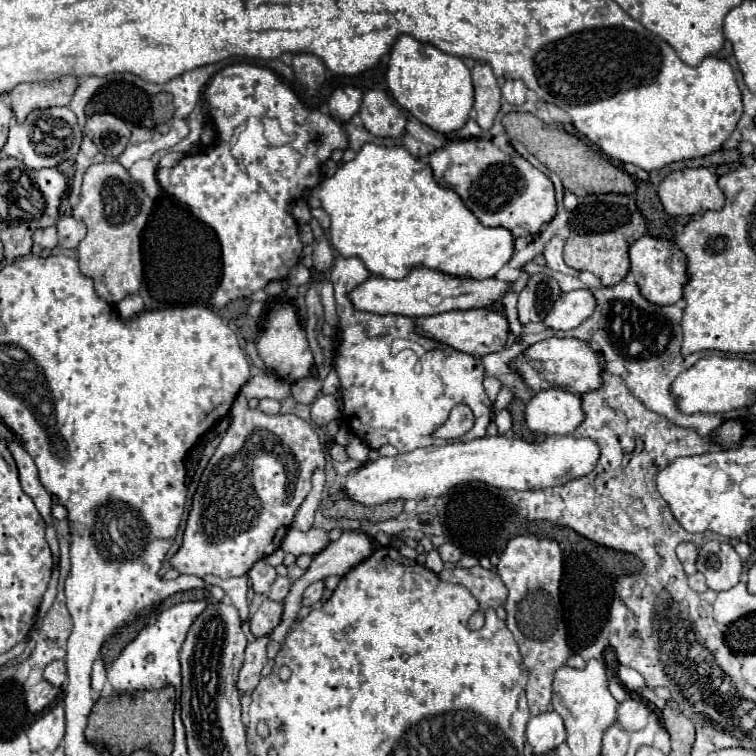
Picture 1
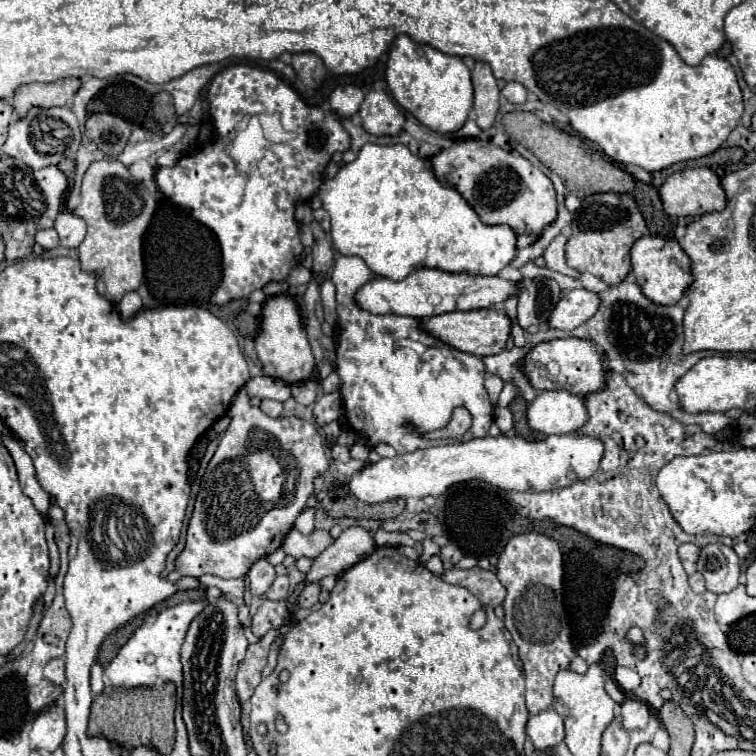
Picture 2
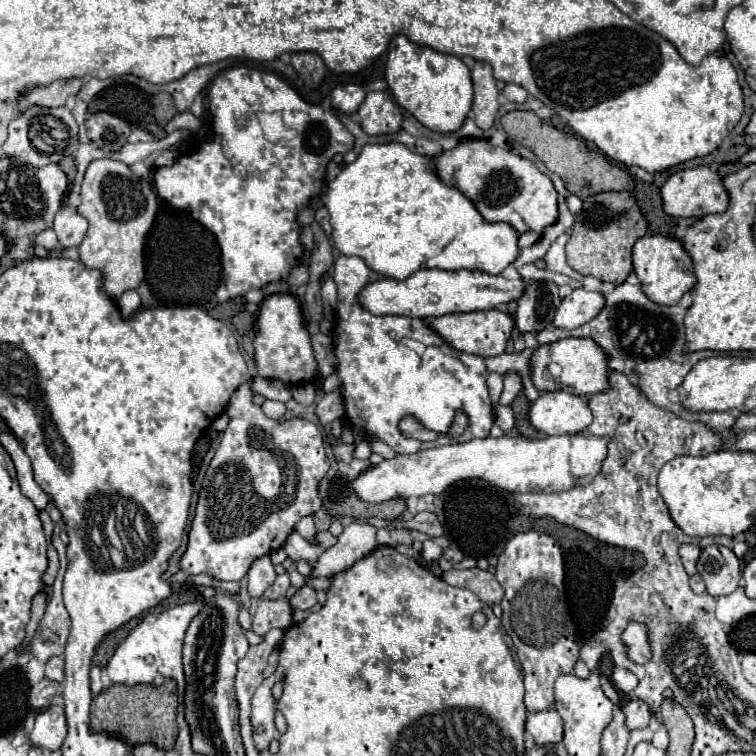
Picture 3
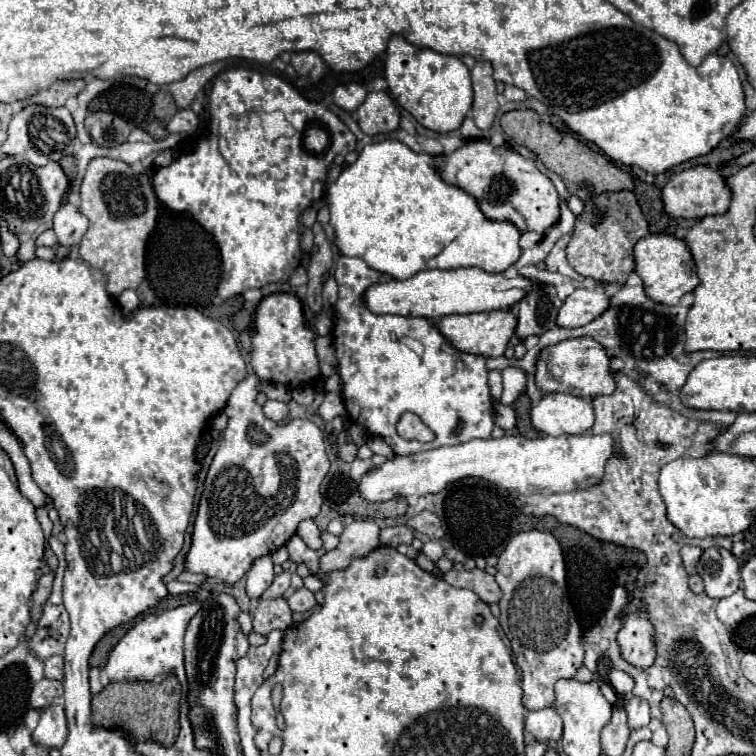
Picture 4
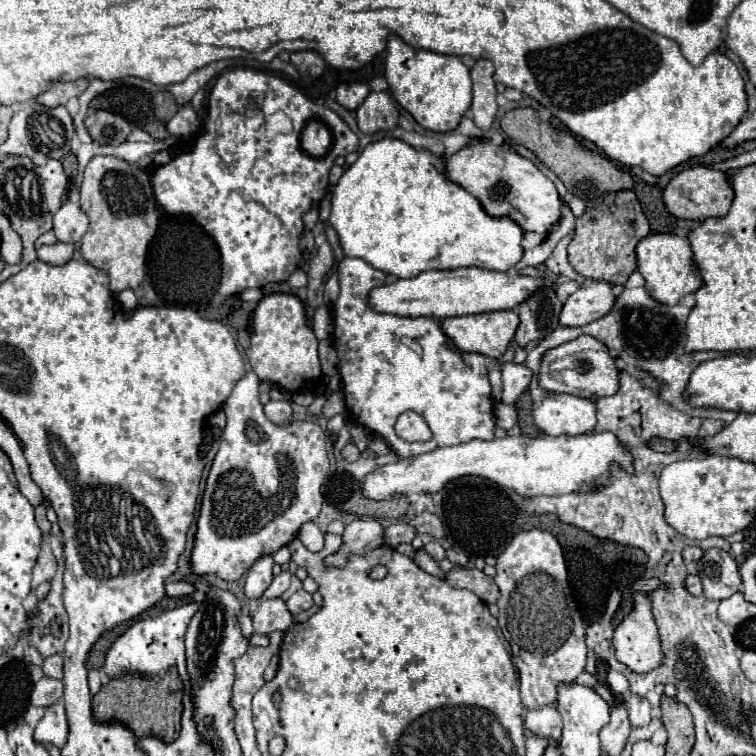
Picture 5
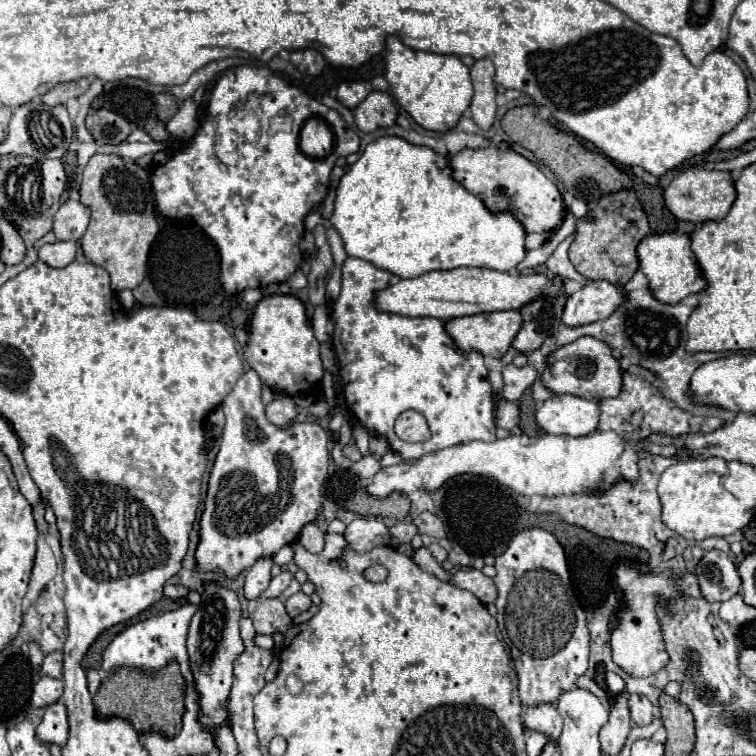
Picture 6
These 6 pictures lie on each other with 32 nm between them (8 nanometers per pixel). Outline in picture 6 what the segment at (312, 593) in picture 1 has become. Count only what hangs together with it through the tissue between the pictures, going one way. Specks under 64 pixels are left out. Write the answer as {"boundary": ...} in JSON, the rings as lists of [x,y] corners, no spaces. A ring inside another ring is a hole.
{"boundary":[[[302,590],[296,592],[296,594],[292,594],[292,596],[286,600],[286,610],[288,610],[288,614],[290,614],[292,618],[296,618],[296,616],[302,614],[302,612],[306,612],[310,606],[312,606],[312,600],[310,600],[310,596],[306,596]]]}

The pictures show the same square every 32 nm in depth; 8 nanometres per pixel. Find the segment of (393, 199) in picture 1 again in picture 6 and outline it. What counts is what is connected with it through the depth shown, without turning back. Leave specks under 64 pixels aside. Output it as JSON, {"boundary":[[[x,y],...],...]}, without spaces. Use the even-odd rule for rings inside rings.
{"boundary":[[[382,136],[364,148],[358,162],[350,166],[336,188],[330,222],[338,230],[348,256],[372,262],[376,268],[400,278],[416,278],[430,270],[460,266],[510,272],[526,256],[526,230],[510,212],[492,214],[478,196],[472,196],[450,176],[446,156],[424,146],[414,146],[398,136]]]}

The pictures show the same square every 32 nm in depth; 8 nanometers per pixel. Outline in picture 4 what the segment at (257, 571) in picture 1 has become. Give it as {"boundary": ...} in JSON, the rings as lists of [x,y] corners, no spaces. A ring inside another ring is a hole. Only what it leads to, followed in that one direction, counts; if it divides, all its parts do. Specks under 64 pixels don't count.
{"boundary":[[[270,556],[258,558],[246,574],[246,592],[250,598],[260,598],[264,590],[274,582],[274,564]]]}

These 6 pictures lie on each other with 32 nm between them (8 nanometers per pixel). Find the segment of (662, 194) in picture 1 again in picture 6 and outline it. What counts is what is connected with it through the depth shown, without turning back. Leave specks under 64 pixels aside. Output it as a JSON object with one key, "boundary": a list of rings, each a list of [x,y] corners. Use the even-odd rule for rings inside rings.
{"boundary":[[[688,168],[688,170],[684,170],[664,190],[666,208],[676,218],[690,220],[690,222],[722,220],[728,214],[734,200],[736,200],[736,190],[734,190],[732,174],[730,172],[718,172],[718,170],[704,170],[704,168]]]}

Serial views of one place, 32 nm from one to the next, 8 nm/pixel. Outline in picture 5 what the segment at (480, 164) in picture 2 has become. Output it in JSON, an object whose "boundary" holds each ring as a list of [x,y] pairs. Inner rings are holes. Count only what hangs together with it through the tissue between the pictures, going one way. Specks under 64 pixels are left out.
{"boundary":[[[484,140],[472,146],[464,146],[462,150],[446,158],[444,166],[446,166],[444,170],[446,178],[468,190],[472,196],[476,196],[484,212],[492,218],[508,216],[524,232],[538,232],[538,234],[546,234],[560,220],[562,202],[554,182],[546,178],[532,160],[520,156],[514,150],[504,150],[502,146],[494,146]]]}

